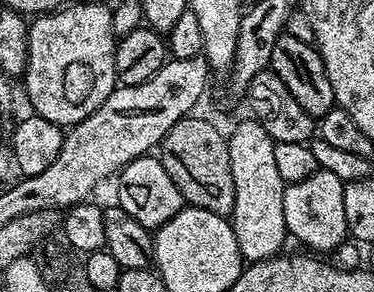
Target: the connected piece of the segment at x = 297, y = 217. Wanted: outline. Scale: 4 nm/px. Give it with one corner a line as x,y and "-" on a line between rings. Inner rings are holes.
314,170
296,182
286,183
283,187
285,200
285,224
287,233
292,239
296,238
303,247
311,252
334,252
348,241
347,221
345,220
345,183
337,180
333,172

